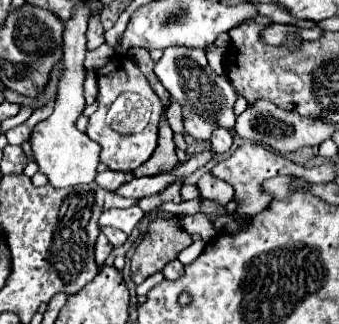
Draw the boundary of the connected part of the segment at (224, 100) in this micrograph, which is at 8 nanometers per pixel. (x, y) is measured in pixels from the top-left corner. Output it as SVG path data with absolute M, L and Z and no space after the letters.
M185 45L165 49L163 57L155 63L153 71L157 79L163 83L163 87L171 93L171 97L181 105L185 133L189 133L195 139L209 139L213 129L219 125L233 129L235 125L233 87L227 77L221 77L213 69L209 69L203 49L187 49Z

